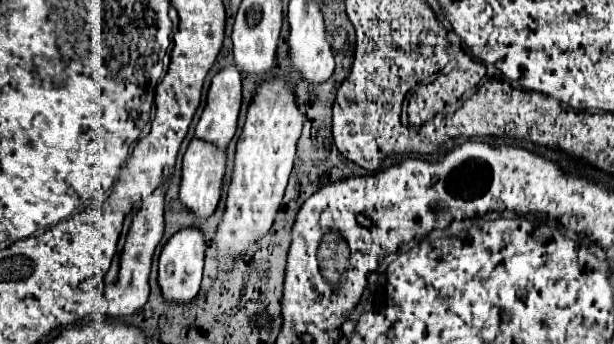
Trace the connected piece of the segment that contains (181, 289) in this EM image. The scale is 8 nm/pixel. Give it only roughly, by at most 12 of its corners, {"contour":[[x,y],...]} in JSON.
{"contour":[[182,229],[164,245],[158,285],[166,301],[198,295],[206,243]]}

